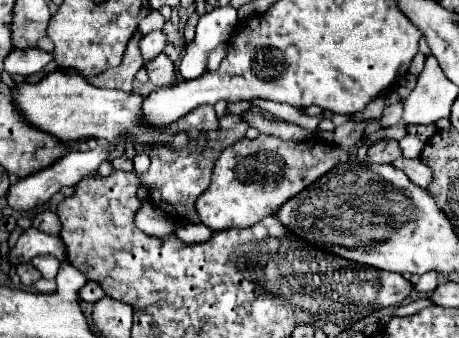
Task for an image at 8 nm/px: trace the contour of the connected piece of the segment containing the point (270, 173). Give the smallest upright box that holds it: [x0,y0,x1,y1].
[195,134,349,232]

